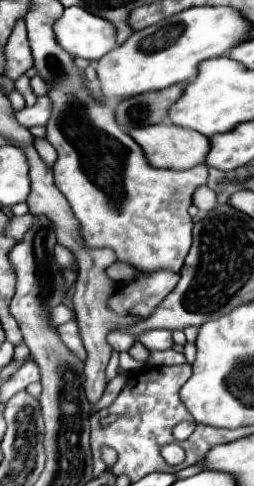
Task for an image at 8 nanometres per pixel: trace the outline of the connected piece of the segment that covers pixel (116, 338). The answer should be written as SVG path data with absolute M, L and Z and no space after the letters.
M112 331L112 333L108 335L108 345L110 345L114 351L118 351L118 353L128 351L128 349L132 347L132 343L134 343L134 337L132 337L132 335L126 335L126 333L120 333L120 331Z

